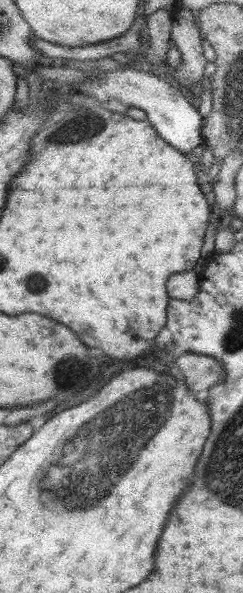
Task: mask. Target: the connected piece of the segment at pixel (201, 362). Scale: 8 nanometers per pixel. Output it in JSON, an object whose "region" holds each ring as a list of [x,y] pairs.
{"region":[[[185,353],[177,358],[176,364],[191,391],[210,390],[211,386],[225,379],[223,366],[215,358],[204,354]]]}

